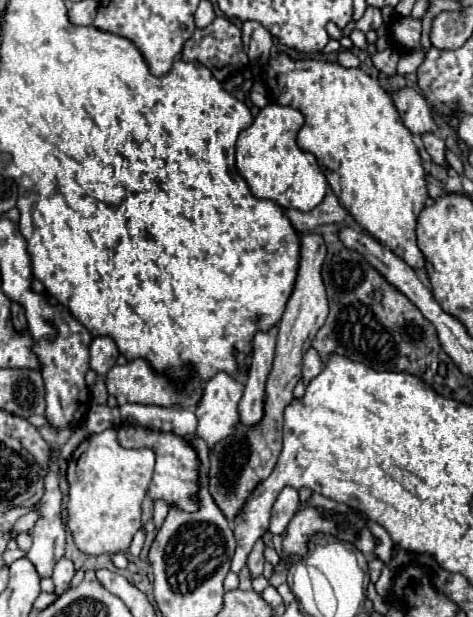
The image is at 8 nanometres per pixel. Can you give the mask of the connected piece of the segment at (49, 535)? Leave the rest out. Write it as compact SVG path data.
M51 458L51 474L45 482L45 494L37 502L41 512L39 522L35 524L31 536L33 546L27 552L27 558L35 566L39 578L51 578L55 564L63 558L65 552L65 528L61 524L61 494L59 494L59 466L55 458Z

